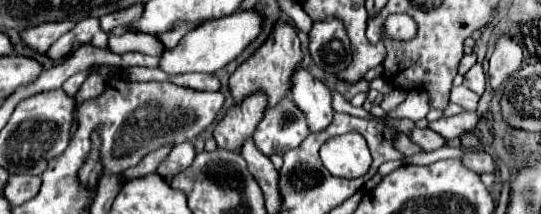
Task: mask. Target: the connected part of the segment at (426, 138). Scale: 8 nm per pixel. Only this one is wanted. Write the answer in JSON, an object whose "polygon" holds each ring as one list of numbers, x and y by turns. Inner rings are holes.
{"polygon":[[414,128,412,134,410,134,410,140,416,142,424,152,432,152,432,150,442,148,442,146,446,144,446,140,444,140,438,132,434,132,434,130,430,130,430,128,424,128,424,130]]}

